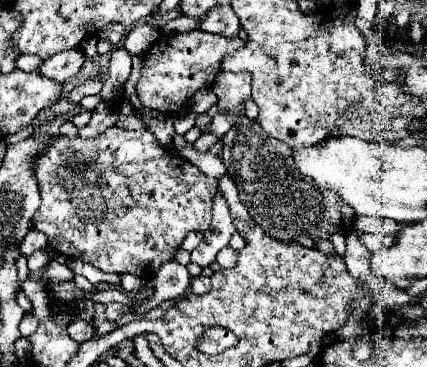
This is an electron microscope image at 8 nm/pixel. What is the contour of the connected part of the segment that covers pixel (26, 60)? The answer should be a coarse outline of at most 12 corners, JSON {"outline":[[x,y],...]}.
{"outline":[[20,55],[16,69],[36,71],[42,61],[36,55]]}

